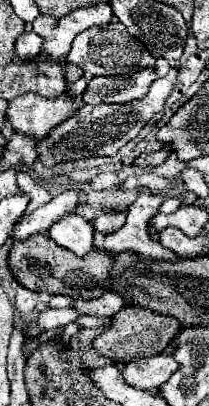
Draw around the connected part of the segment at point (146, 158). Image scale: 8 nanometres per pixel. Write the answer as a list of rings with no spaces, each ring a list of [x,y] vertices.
[[[158,150],[158,152],[152,152],[152,154],[142,154],[134,160],[136,166],[154,166],[154,164],[160,164],[164,158],[168,156],[168,152],[164,150]]]

